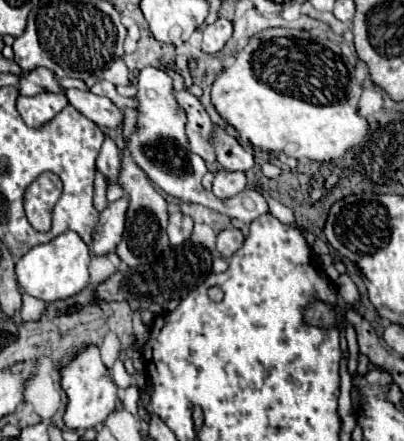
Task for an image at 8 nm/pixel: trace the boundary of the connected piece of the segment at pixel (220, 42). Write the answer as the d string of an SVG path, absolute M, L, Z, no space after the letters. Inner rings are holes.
M219 17L213 25L207 25L203 29L203 41L201 41L201 49L205 53L219 53L223 49L223 45L227 43L227 39L231 37L233 33L233 25Z

